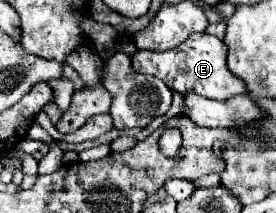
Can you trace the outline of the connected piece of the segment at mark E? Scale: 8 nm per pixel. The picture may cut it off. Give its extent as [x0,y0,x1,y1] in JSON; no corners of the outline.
[132,32,248,100]

